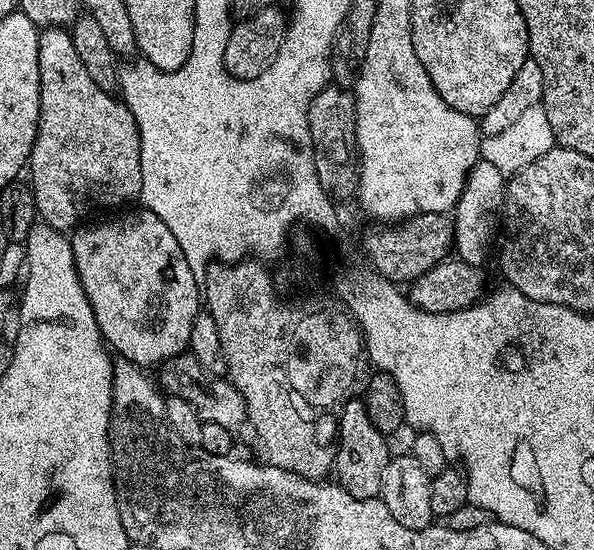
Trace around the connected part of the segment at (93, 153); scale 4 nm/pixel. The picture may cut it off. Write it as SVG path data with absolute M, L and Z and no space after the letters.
M62 27L40 31L38 41L38 73L40 74L40 120L30 160L32 191L36 214L54 229L68 233L81 222L83 215L99 207L120 207L135 200L142 189L140 164L140 130L130 109L115 94L98 89L86 73L74 49L71 34Z

